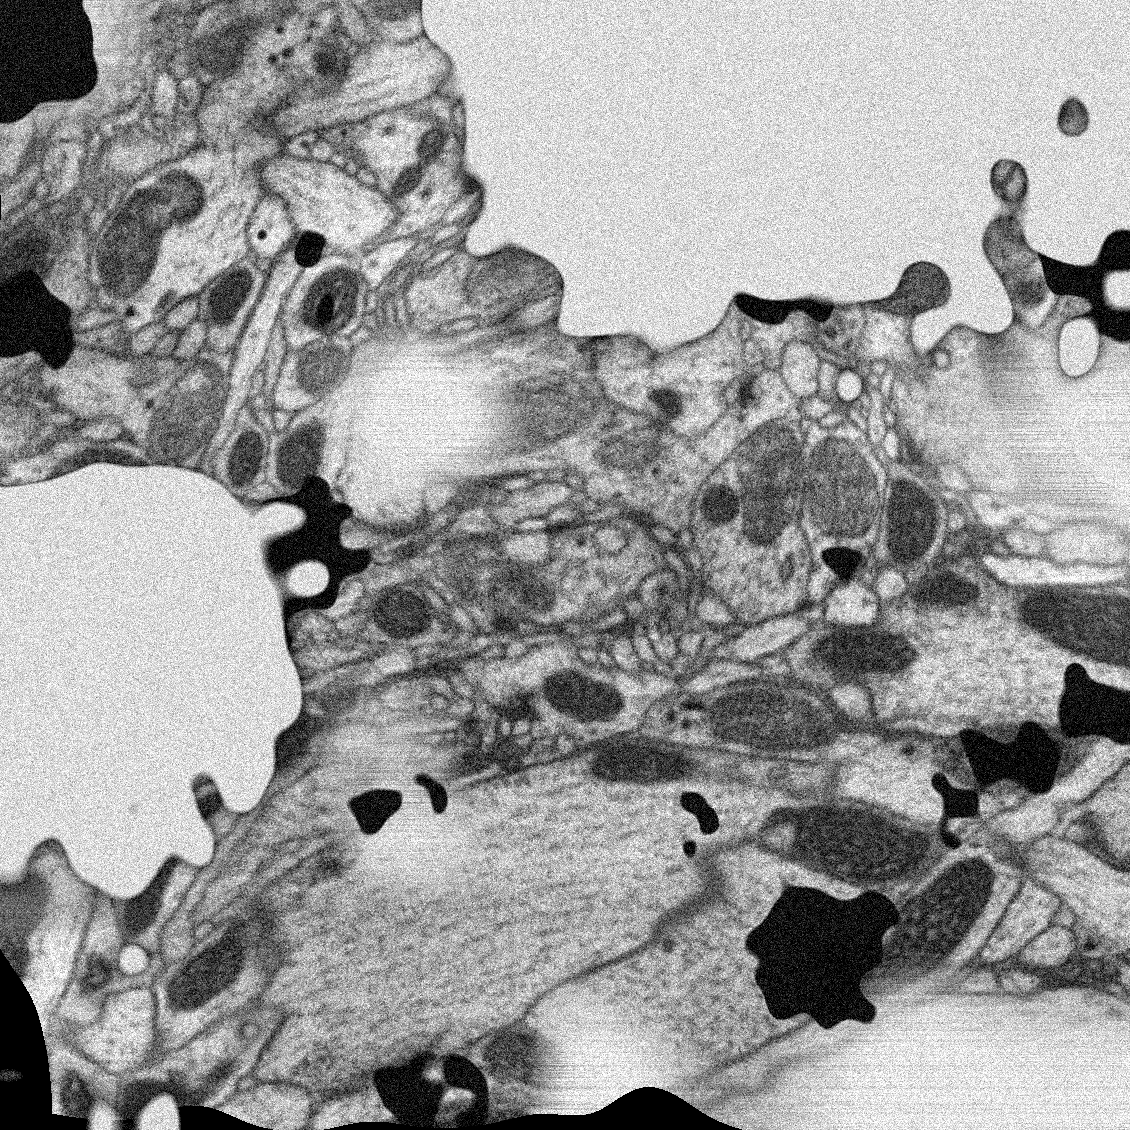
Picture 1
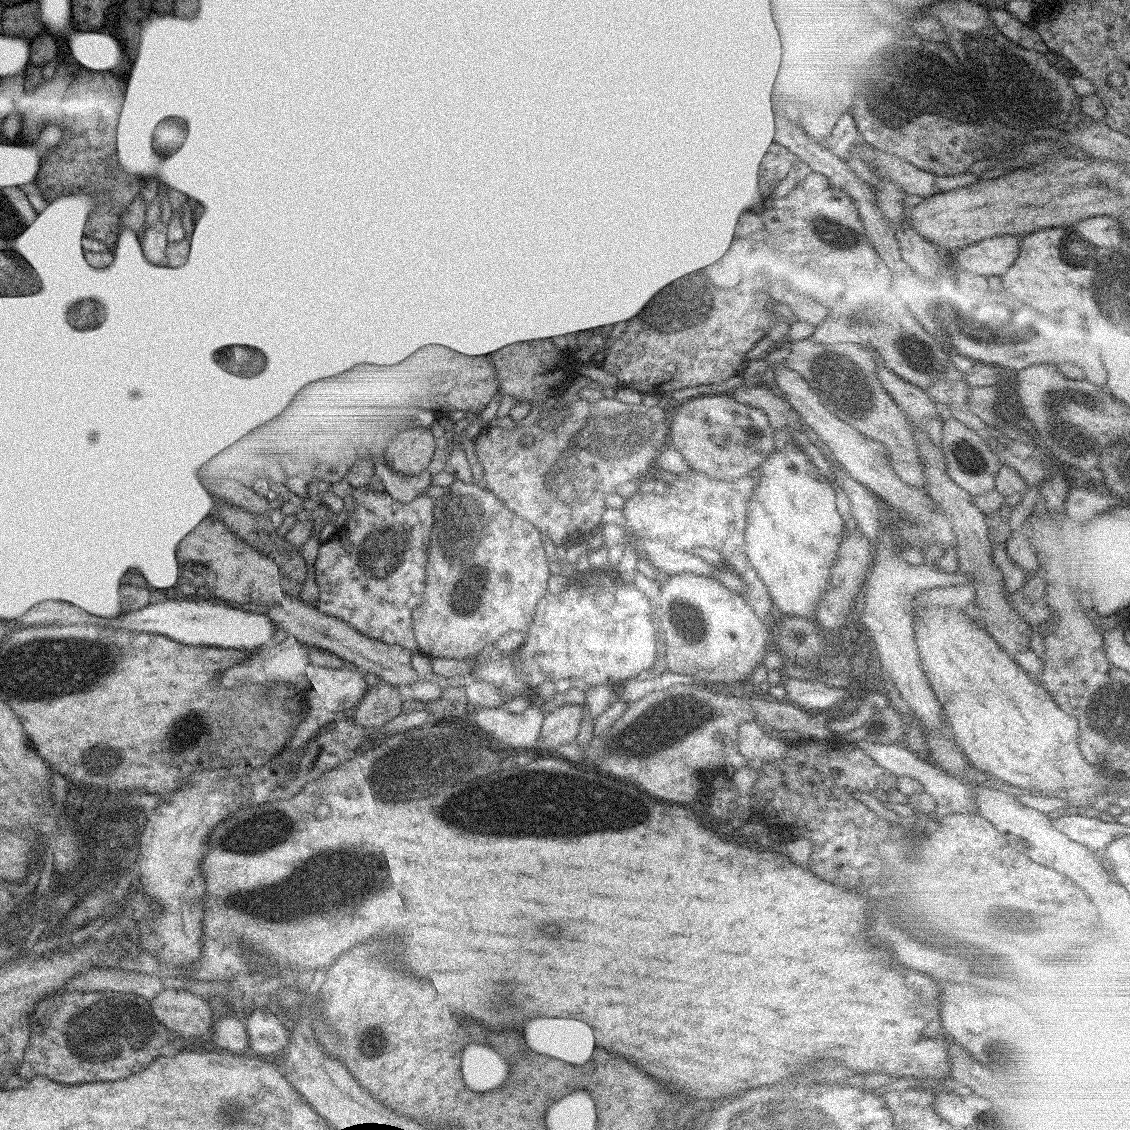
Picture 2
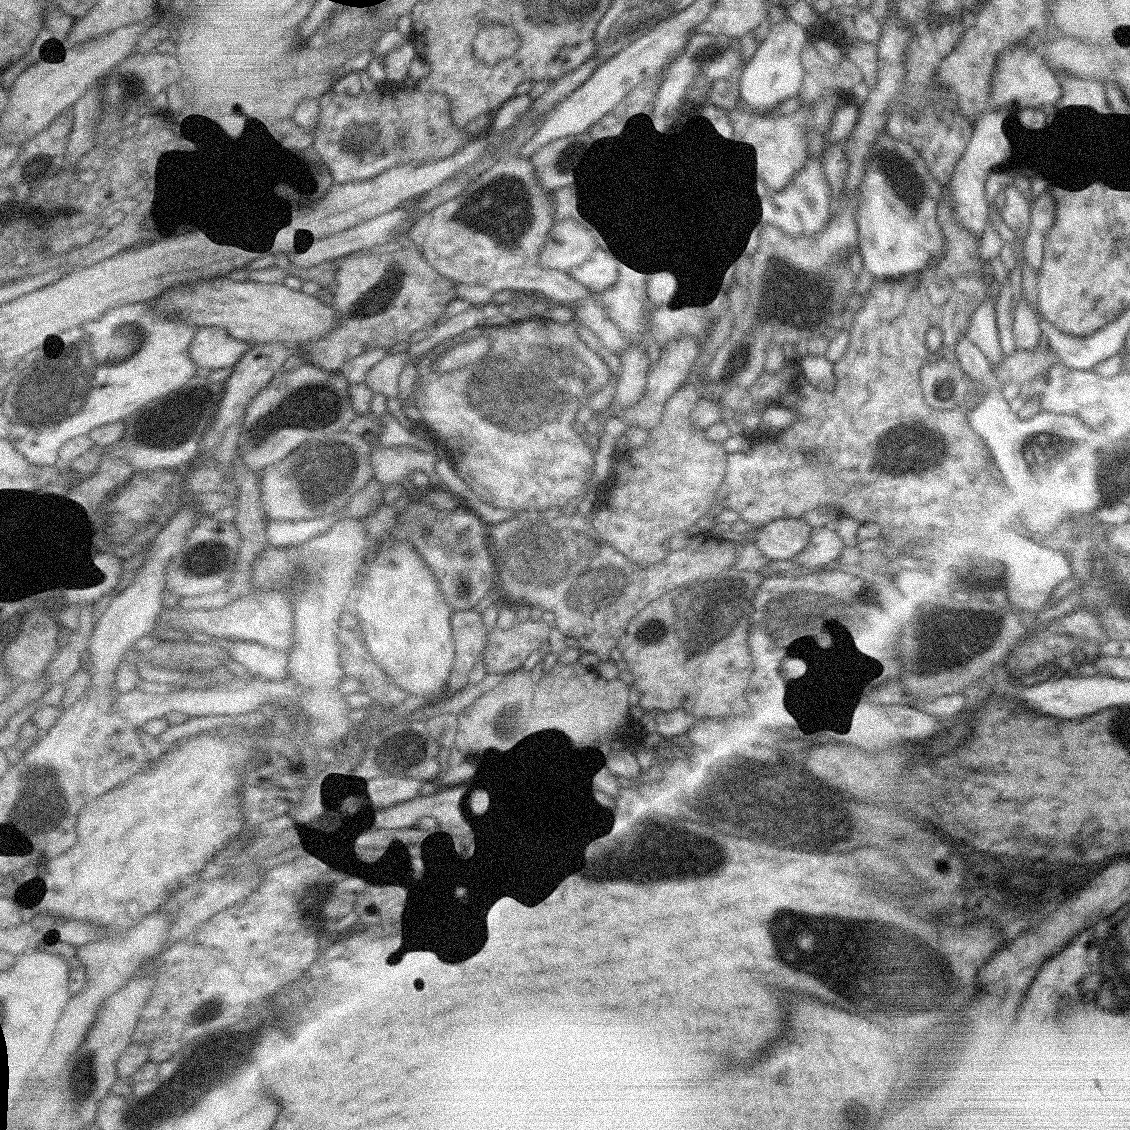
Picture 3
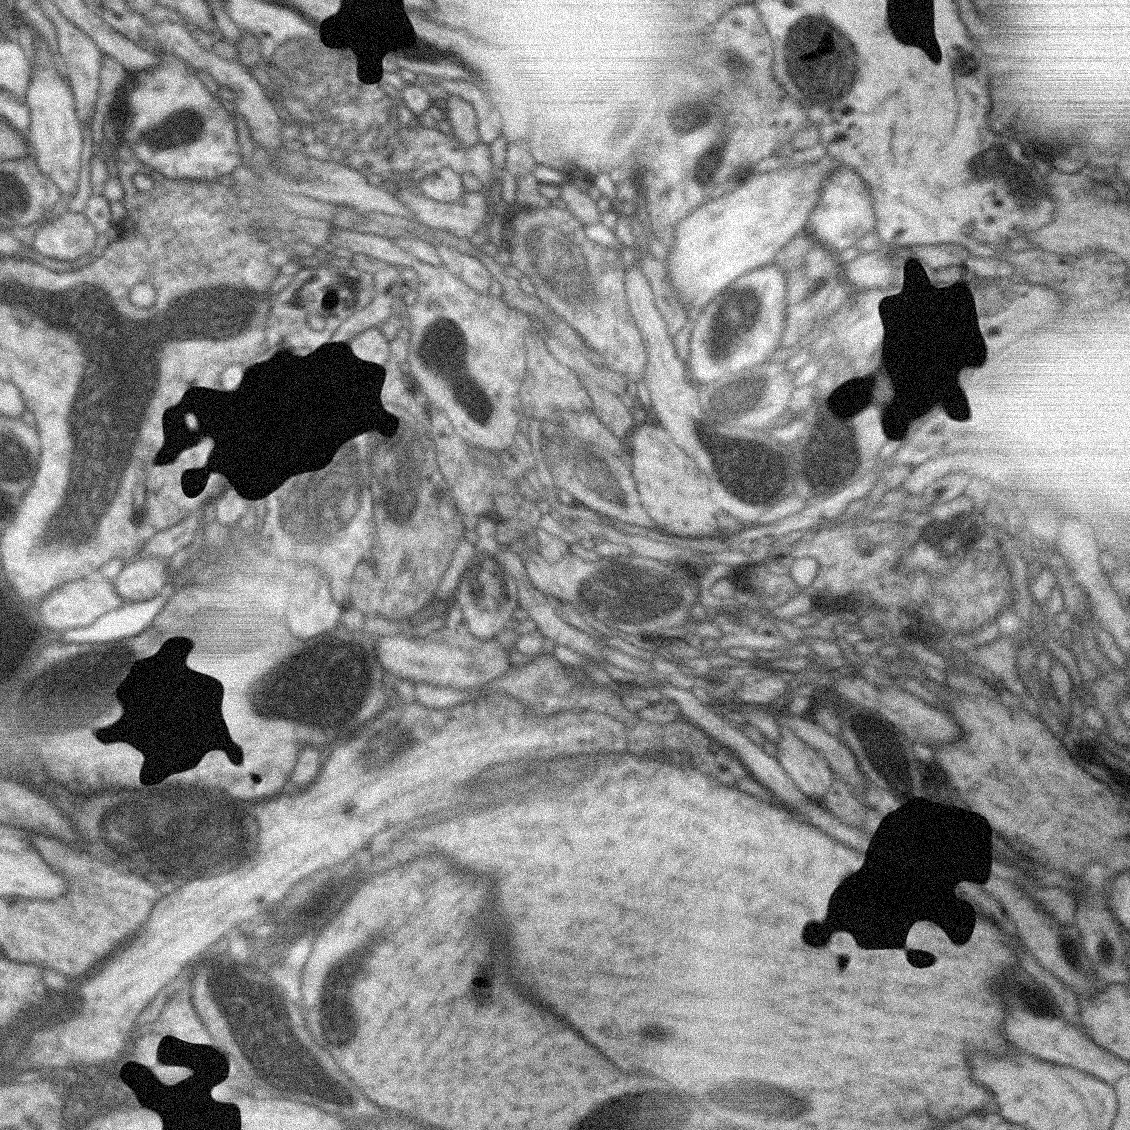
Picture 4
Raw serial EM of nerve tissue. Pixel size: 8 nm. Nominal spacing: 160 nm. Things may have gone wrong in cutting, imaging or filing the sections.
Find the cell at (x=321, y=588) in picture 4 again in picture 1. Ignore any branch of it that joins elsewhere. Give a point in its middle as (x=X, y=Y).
(x=851, y=604)

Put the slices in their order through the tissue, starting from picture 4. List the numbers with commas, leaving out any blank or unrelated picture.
4, 1, 3, 2

